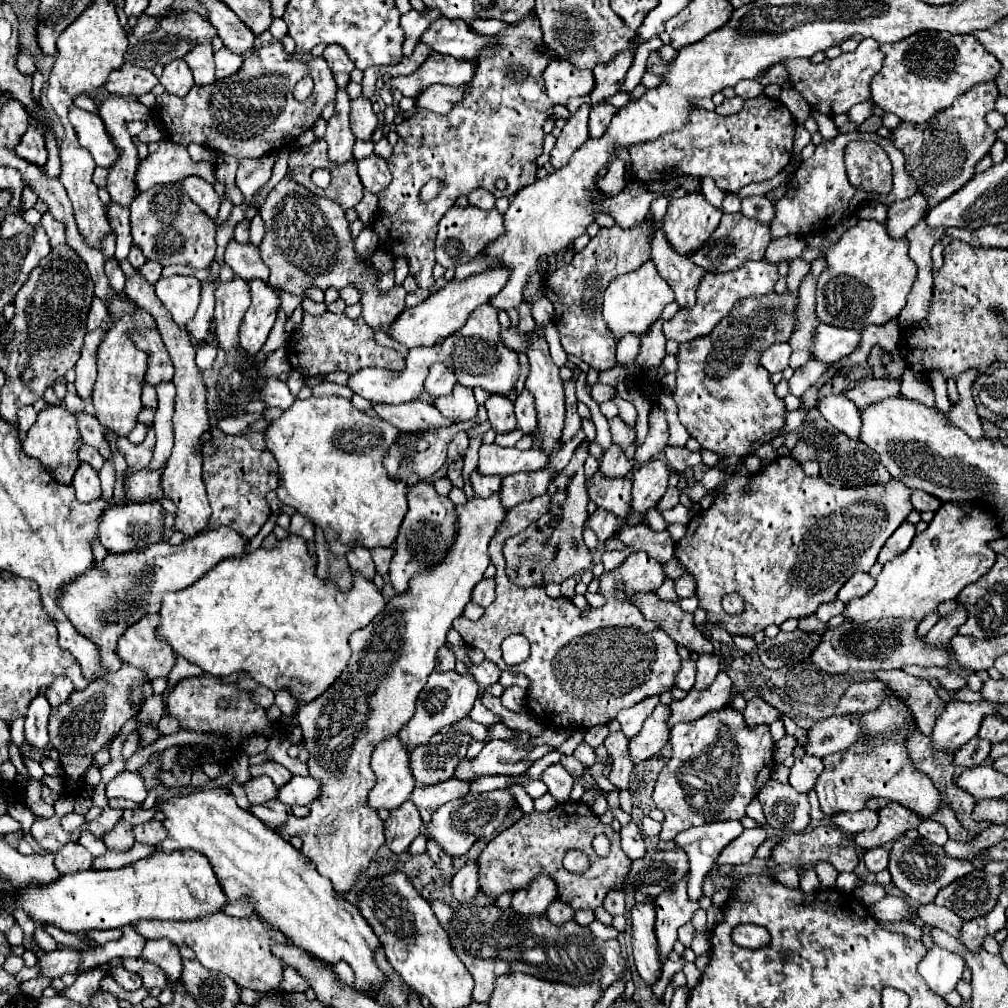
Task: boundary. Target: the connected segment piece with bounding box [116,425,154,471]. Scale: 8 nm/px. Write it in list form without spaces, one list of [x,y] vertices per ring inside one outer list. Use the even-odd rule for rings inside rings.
[[[148,425],[148,433],[146,439],[140,445],[132,445],[128,439],[120,439],[116,441],[118,451],[124,455],[128,469],[132,471],[140,471],[142,467],[146,467],[152,459],[152,451],[154,451],[154,429],[152,425]]]

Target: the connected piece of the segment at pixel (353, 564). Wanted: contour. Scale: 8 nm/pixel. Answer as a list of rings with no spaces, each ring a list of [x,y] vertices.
[[[354,547],[352,551],[346,553],[346,559],[348,559],[348,565],[352,571],[358,571],[362,573],[366,579],[372,579],[374,577],[374,561],[370,557],[370,551],[364,549],[364,547]]]

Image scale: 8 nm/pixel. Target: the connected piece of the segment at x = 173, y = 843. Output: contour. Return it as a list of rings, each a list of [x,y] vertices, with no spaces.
[[[224,787],[210,791],[194,789],[194,793],[158,803],[158,807],[166,813],[164,827],[168,831],[160,851],[196,849],[204,853],[210,859],[228,901],[248,897],[256,915],[274,929],[280,929],[292,943],[328,967],[346,961],[354,971],[352,987],[370,999],[378,997],[388,981],[374,961],[380,939],[360,915],[358,907],[336,893],[330,879],[320,877],[308,857],[264,825],[256,815],[240,809],[234,795]]]

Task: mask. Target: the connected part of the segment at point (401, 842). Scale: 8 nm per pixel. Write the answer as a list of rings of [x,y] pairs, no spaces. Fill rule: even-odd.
[[[412,801],[402,803],[402,807],[392,809],[386,821],[386,845],[396,855],[404,853],[410,843],[422,833],[422,819]]]

